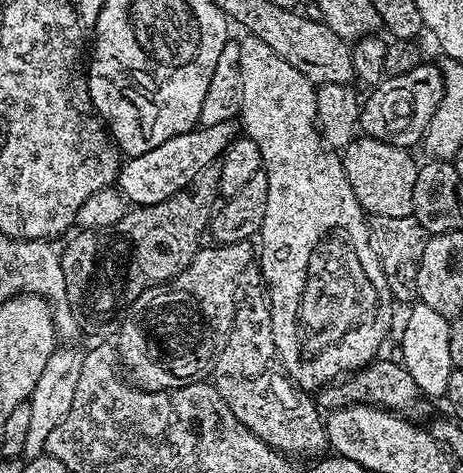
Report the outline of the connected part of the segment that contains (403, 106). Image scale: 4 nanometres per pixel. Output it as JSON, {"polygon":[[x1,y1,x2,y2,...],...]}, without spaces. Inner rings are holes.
{"polygon":[[419,63,405,74,387,76,370,89,362,101,358,127,362,135,411,150,427,132,430,120,437,113,443,94,443,76,438,63]]}

